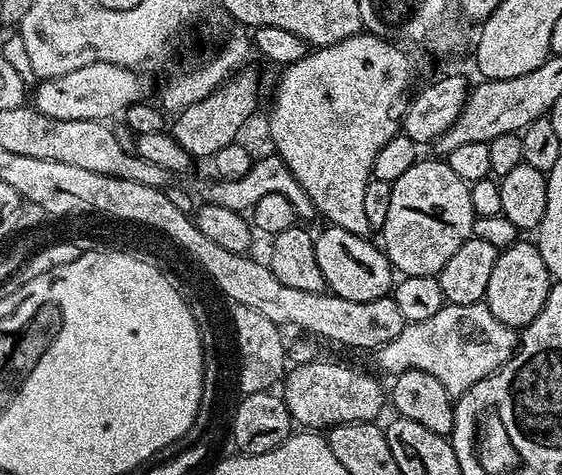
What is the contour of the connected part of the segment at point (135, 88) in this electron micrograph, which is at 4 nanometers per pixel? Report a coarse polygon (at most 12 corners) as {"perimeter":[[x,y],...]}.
{"perimeter":[[88,63],[32,89],[52,119],[109,122],[146,101],[145,72]]}

